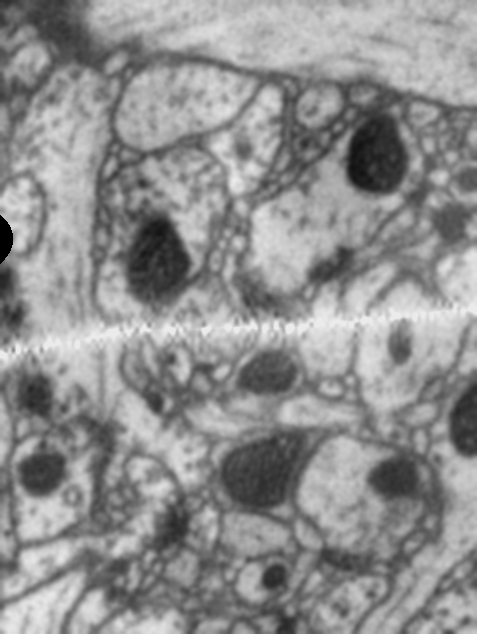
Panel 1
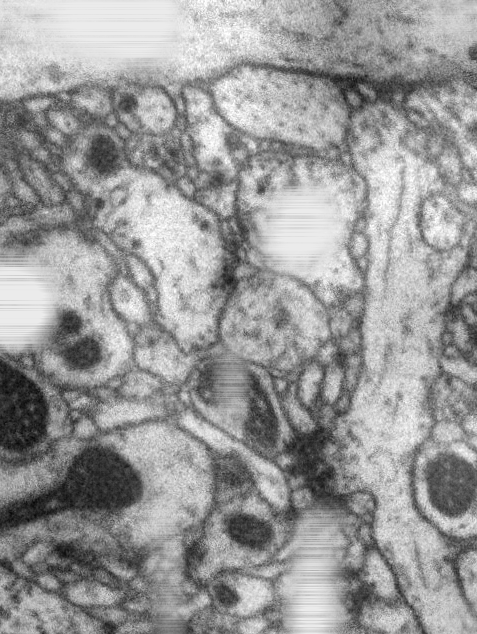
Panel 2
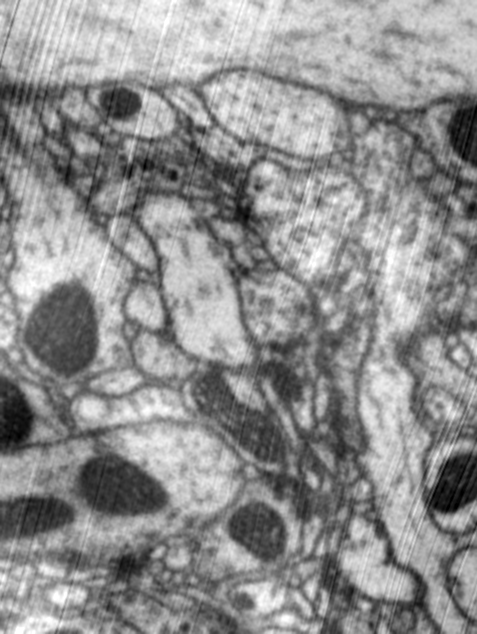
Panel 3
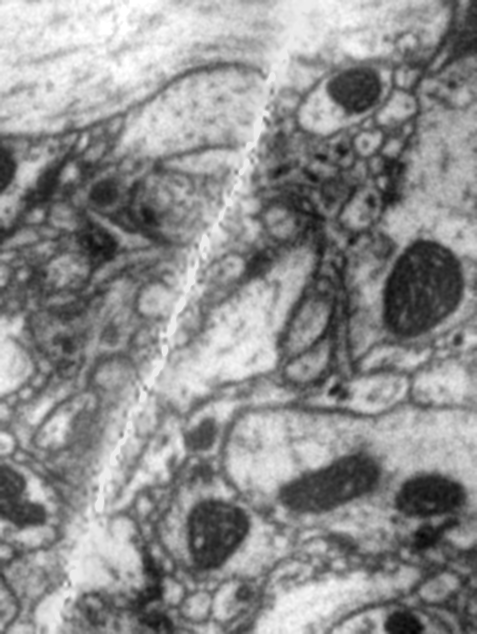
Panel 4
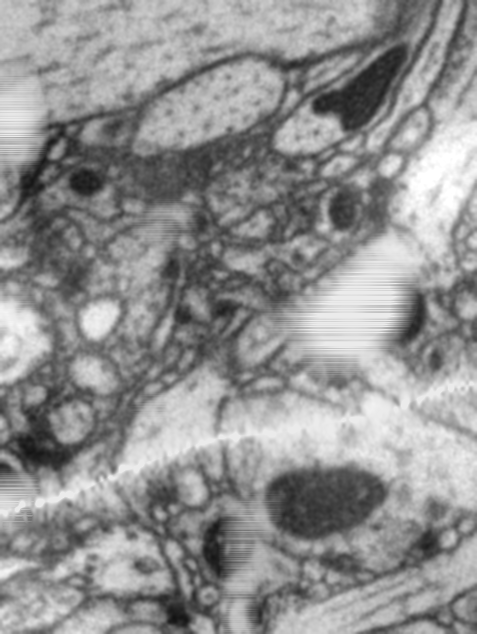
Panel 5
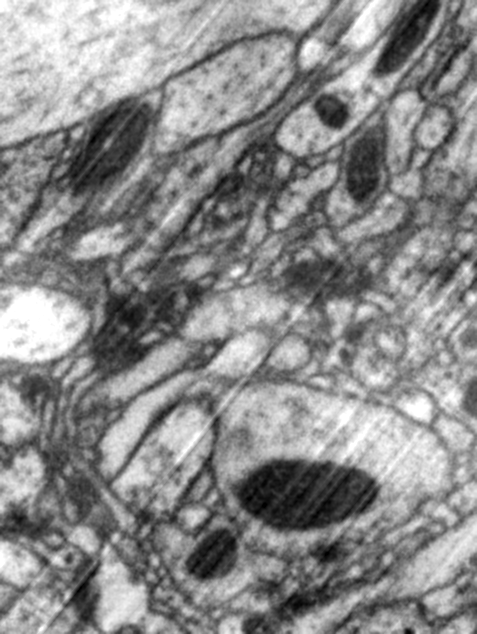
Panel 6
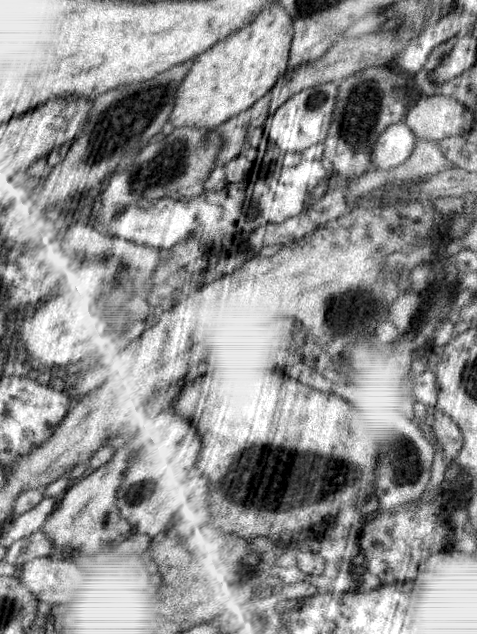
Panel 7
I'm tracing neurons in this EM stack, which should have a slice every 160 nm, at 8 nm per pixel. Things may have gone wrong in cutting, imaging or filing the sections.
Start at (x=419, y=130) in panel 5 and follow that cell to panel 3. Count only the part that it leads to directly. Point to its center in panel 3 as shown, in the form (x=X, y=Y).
(x=72, y=105)

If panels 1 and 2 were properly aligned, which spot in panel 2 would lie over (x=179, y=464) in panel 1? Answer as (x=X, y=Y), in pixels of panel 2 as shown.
(x=307, y=465)

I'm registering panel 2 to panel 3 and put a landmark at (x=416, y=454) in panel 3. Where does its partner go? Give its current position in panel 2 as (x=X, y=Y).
(x=418, y=462)

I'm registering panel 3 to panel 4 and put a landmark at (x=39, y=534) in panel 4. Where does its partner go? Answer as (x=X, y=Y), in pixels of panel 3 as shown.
(x=433, y=516)

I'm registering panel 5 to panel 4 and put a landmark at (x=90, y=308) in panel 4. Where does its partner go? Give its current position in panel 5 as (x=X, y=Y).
(x=73, y=303)

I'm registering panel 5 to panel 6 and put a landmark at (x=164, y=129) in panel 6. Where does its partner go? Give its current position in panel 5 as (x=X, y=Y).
(x=160, y=132)

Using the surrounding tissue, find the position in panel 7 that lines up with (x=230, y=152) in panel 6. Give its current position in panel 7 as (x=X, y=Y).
(x=222, y=145)

